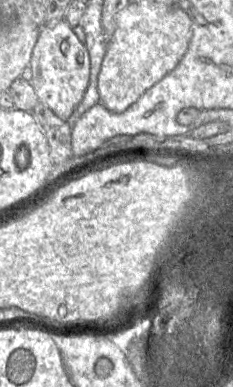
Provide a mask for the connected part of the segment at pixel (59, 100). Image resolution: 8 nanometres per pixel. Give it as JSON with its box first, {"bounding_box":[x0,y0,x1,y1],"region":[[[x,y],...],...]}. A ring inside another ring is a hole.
{"bounding_box":[30,19,90,121],"region":[[[61,19],[53,24],[45,24],[40,29],[37,42],[33,48],[30,59],[32,79],[30,84],[33,86],[39,102],[46,104],[60,119],[68,121],[75,108],[81,102],[89,84],[90,57],[86,46],[80,42],[78,37],[65,19]],[[67,41],[69,50],[67,53],[61,51],[61,43]]]}

